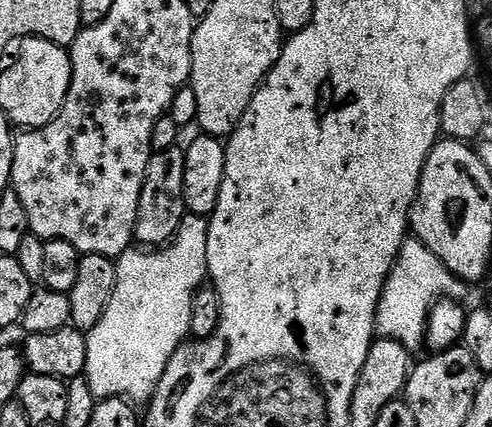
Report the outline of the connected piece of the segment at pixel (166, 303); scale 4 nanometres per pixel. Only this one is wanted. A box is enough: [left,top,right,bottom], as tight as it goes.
[84,216,208,404]

